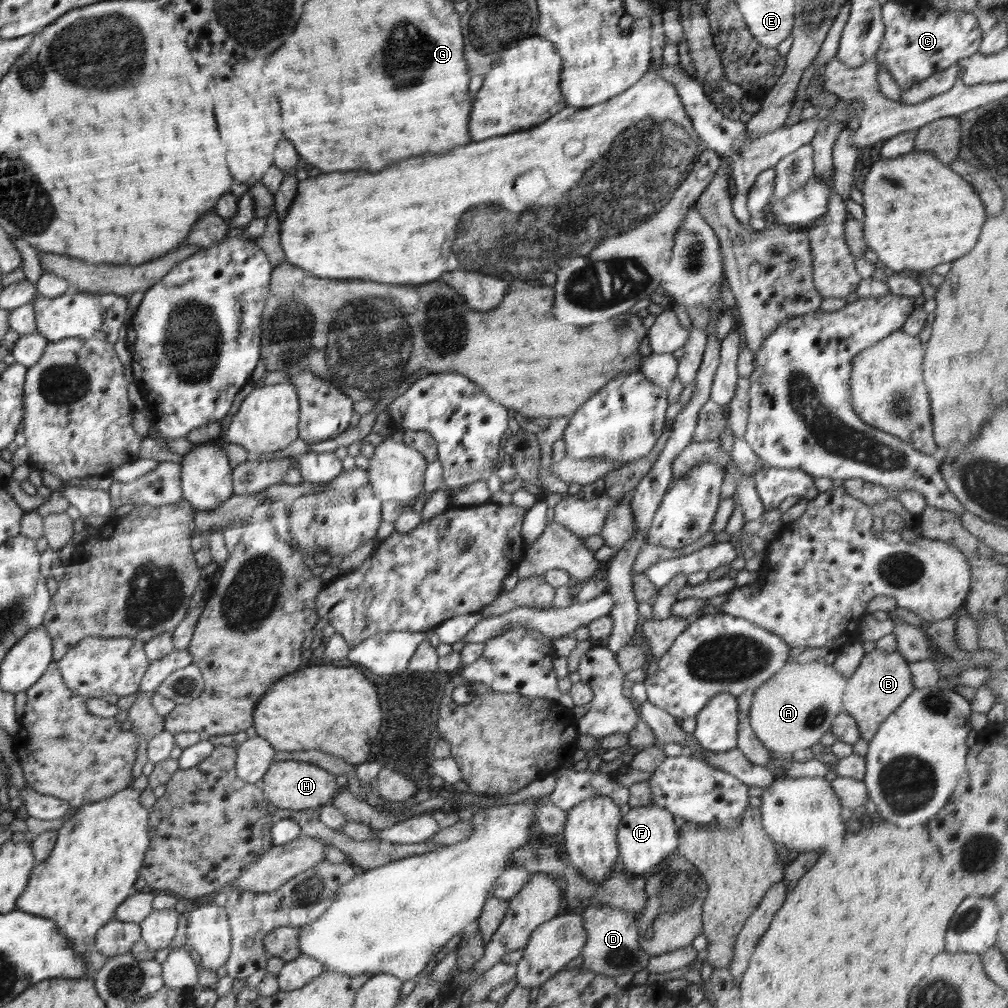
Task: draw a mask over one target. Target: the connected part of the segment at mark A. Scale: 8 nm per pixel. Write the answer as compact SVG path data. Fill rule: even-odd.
M815 660L810 664L788 661L782 669L768 678L762 686L759 686L752 697L749 710L749 723L755 732L757 739L774 753L788 754L796 750L811 747L816 744L828 730L838 714L841 714L842 695L847 687L847 678L836 671L831 664Z

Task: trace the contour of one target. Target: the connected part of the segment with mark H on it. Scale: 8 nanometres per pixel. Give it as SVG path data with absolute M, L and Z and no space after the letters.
M280 761L270 765L259 787L267 794L268 802L277 808L302 810L330 804L341 784L342 780L338 776L315 764L304 761Z

